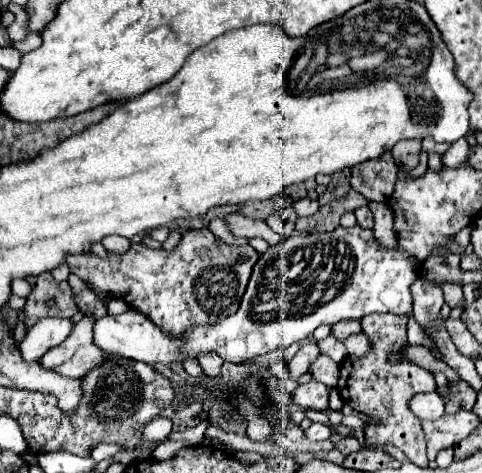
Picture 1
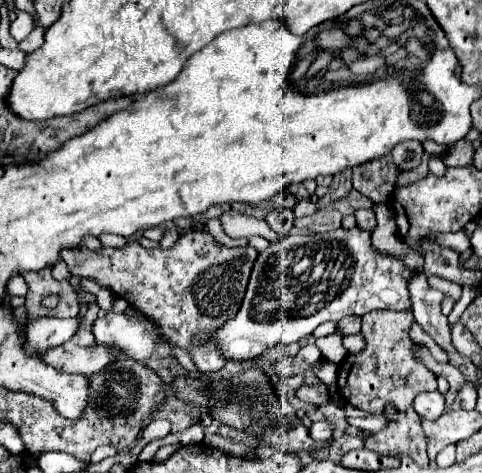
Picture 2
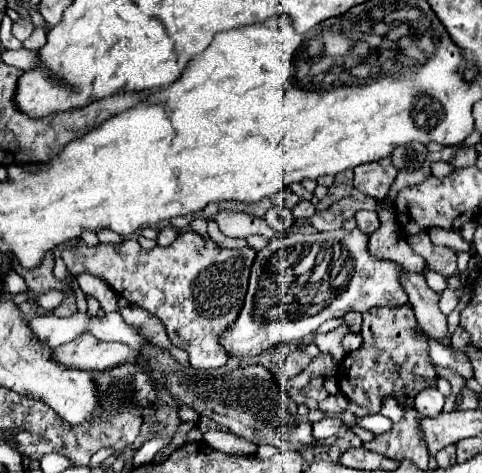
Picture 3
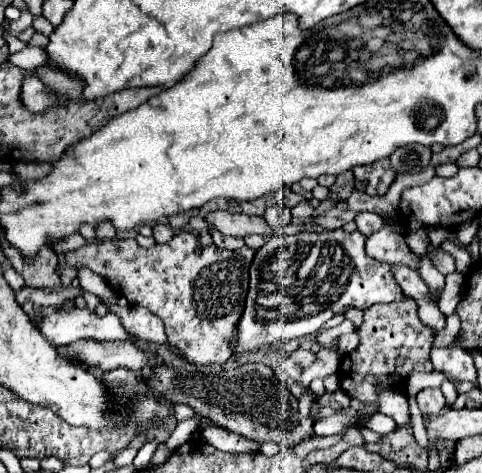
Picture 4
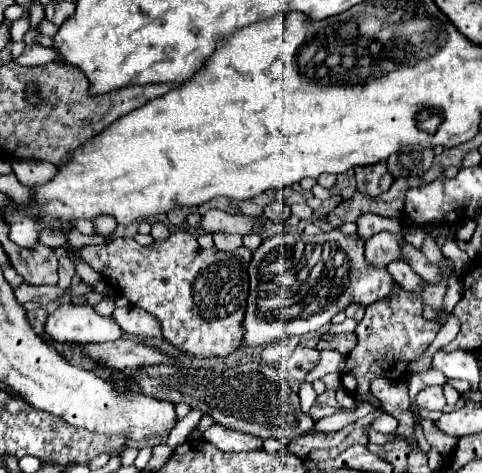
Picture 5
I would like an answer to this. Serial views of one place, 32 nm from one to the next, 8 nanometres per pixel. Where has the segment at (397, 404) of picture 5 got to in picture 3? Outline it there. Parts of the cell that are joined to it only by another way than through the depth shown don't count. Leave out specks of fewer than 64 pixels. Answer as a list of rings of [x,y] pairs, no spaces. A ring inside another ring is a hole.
[[[386,398],[384,400],[384,404],[382,404],[382,410],[380,410],[384,416],[388,416],[390,420],[394,420],[394,422],[398,422],[400,418],[402,418],[402,414],[404,414],[404,408],[394,400],[394,398]]]

